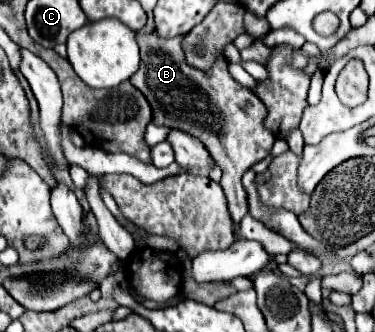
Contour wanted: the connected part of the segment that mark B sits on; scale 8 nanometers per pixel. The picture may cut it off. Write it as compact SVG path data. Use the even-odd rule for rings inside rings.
M156 33L136 35L140 47L140 67L132 75L130 83L138 87L152 105L156 125L176 127L196 135L210 151L212 159L224 173L220 187L228 199L234 227L238 227L240 219L248 213L246 191L240 179L256 161L262 161L274 145L274 135L262 125L266 117L264 103L250 89L230 77L224 57L218 57L208 71L200 71L186 63L184 49L180 45L184 39L182 35L176 39L164 39Z

